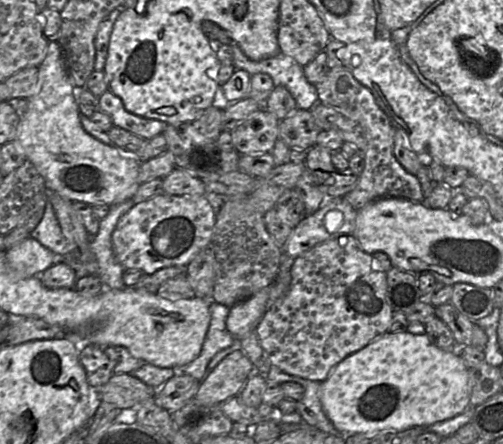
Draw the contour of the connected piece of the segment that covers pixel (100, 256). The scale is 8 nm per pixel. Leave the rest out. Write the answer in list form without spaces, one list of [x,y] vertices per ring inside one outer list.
[[[128,199],[122,203],[110,206],[108,214],[100,220],[99,230],[92,237],[90,249],[95,260],[80,262],[75,253],[59,257],[60,261],[68,264],[75,272],[76,280],[86,275],[97,275],[104,288],[124,289],[123,271],[125,270],[117,260],[112,245],[112,233],[120,218],[134,206],[134,200]]]

